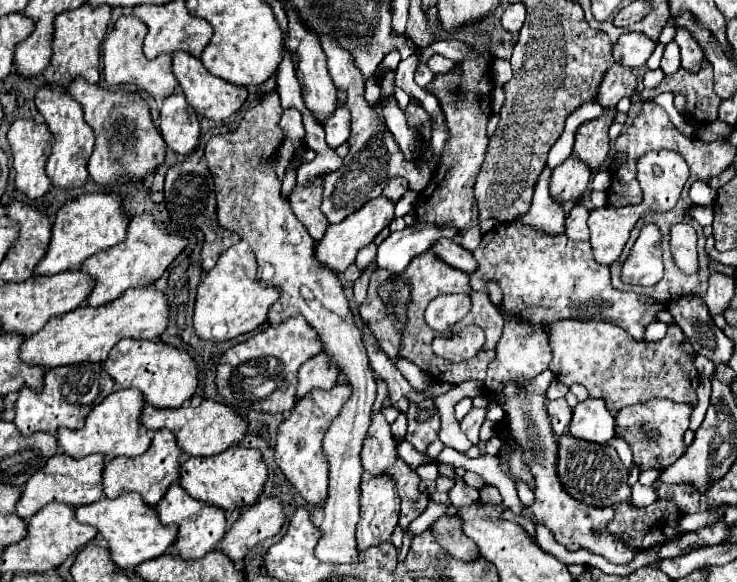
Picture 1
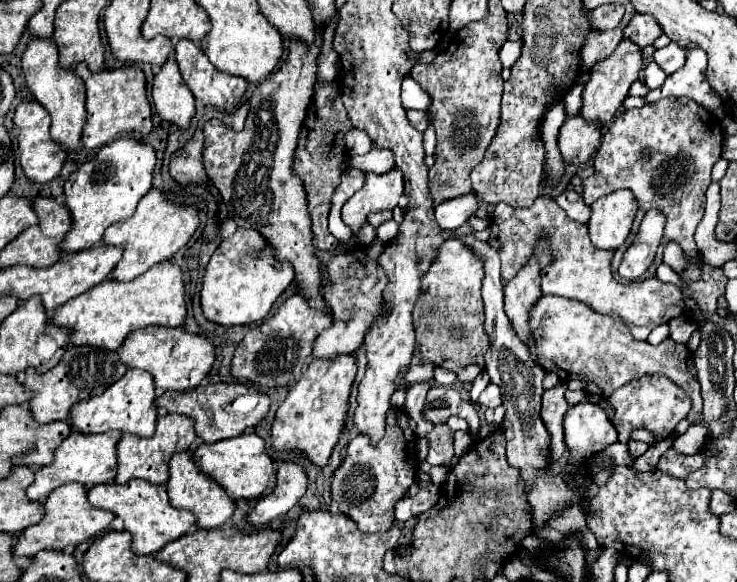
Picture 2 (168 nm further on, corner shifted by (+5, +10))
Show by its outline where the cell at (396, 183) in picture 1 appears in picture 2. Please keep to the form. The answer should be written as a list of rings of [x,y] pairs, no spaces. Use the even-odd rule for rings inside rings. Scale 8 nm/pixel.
[[[371,149],[367,155],[353,155],[351,163],[363,163],[365,173],[387,173],[395,167],[393,153],[389,149]]]

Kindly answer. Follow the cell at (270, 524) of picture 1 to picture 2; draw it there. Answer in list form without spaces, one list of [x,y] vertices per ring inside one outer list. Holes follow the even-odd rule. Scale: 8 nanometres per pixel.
[[[279,461],[277,465],[277,487],[271,495],[251,505],[249,521],[253,525],[265,525],[285,515],[307,491],[307,473],[303,465],[295,461]]]

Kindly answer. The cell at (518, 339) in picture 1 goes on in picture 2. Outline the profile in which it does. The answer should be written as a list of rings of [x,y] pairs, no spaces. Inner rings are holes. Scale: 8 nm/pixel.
[[[539,237],[539,245],[527,265],[523,265],[517,277],[505,285],[505,313],[521,341],[533,341],[529,331],[529,309],[541,297],[541,271],[551,261],[551,247],[547,245],[545,237]]]

